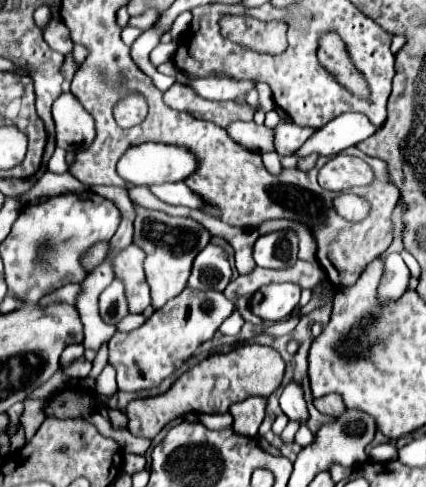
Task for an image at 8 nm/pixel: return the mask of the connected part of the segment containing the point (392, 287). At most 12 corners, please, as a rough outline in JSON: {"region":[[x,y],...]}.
{"region":[[397,252],[385,256],[379,300],[395,300],[409,286]]}

